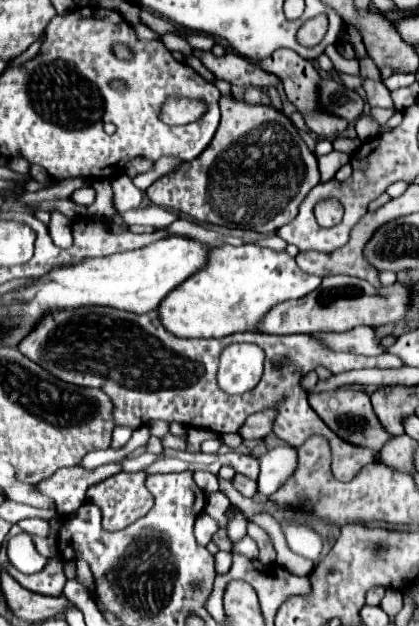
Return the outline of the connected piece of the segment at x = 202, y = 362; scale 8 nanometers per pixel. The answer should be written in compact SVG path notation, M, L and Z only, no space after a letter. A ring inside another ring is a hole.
M81 307L81 309L71 309L71 311L57 311L55 315L51 313L51 315L47 315L47 317L43 317L41 321L39 321L39 325L35 327L35 331L31 331L21 343L19 343L19 347L17 347L23 355L27 355L31 361L35 361L35 363L39 363L39 367L45 367L47 371L51 371L51 375L55 375L57 379L63 379L65 383L71 383L71 385L79 385L79 387L97 387L97 389L101 389L103 393L107 393L109 395L109 399L111 399L111 403L113 403L113 421L115 421L115 425L123 425L123 427L131 427L131 429L137 429L139 427L139 423L141 425L147 425L149 421L155 421L155 419L163 419L163 421L179 421L179 423L183 423L183 425L187 425L187 427L201 427L201 429L211 429L211 431L217 431L217 433L235 433L241 425L243 425L243 421L251 415L251 413L257 413L259 409L265 409L265 407L273 407L273 405L279 405L279 417L275 419L275 427L273 427L273 433L279 437L279 439L283 439L285 443L289 443L289 445L293 445L293 447L301 447L303 443L305 443L305 439L307 437L311 437L311 435L315 435L315 433L319 433L319 435L325 435L327 439L329 439L329 443L331 443L331 451L333 451L333 475L339 479L339 481L351 481L367 463L371 463L371 461L375 461L375 455L371 455L371 451L367 451L365 447L351 447L351 443L347 443L347 441L343 441L343 439L339 439L325 423L321 420L321 418L316 414L313 409L311 409L308 403L308 394L306 391L301 389L301 385L299 385L299 381L301 381L301 377L307 373L307 371L311 371L311 369L315 369L317 365L323 365L323 367L327 367L331 373L343 373L343 371L351 371L351 369L367 369L367 367L381 367L381 369L385 369L385 367L401 367L401 361L395 357L395 355L387 355L387 353L383 353L383 355L379 355L379 357L365 357L365 355L353 355L353 353L335 353L335 351L331 351L331 349L327 349L323 343L319 343L317 339L313 339L313 337L309 337L309 335L267 335L267 333L253 333L253 331L247 331L247 333L235 333L235 335L229 335L229 337L223 337L223 339L179 339L179 337L175 337L175 335L169 335L163 327L161 327L161 323L159 323L159 319L157 319L157 313L155 311L149 311L149 313L143 313L143 315L135 315L135 313L127 313L127 311L119 311L119 309L111 309L111 307ZM231 343L255 343L255 345L259 345L263 351L265 351L265 373L263 373L263 377L261 377L261 381L259 381L259 385L255 387L255 389L251 389L251 391L247 391L247 393L243 393L243 395L227 395L225 391L221 391L219 389L219 385L217 385L217 369L219 369L219 355L221 355L221 351L227 347L227 345L231 345Z

